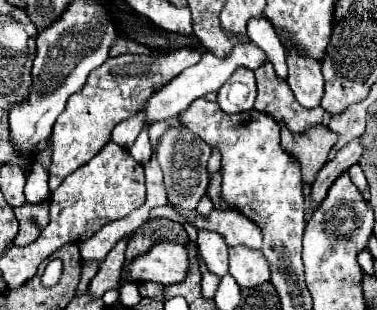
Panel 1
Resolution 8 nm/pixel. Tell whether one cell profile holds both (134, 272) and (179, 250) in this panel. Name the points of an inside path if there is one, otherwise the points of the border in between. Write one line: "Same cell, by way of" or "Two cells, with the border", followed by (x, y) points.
Same cell, by way of (144, 263), (167, 266)

